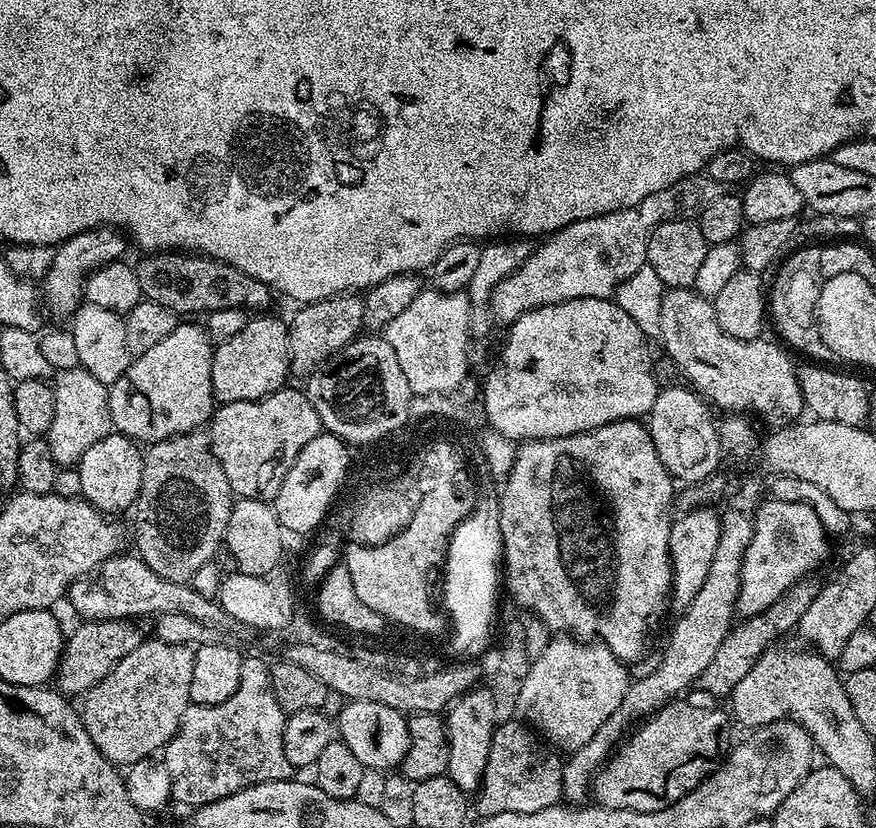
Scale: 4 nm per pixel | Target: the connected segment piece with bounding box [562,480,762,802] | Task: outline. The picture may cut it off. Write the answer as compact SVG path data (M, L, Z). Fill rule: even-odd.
M756 480L742 481L740 489L732 497L730 496L727 497L728 505L722 508L718 550L714 550L714 562L710 562L710 574L706 574L706 582L702 582L702 590L694 594L690 606L679 613L680 617L677 618L676 625L668 636L668 645L660 656L660 665L653 672L648 672L637 680L635 677L629 683L626 698L622 698L618 710L614 710L614 714L606 718L604 725L581 749L571 753L564 760L562 786L565 801L583 801L580 799L587 792L589 795L598 773L607 765L617 745L625 739L629 731L628 724L635 725L643 721L662 706L675 700L677 696L689 691L702 674L702 670L710 666L718 646L722 646L722 638L726 638L730 621L733 619L731 616L736 612L742 562L746 546L749 545L753 534L756 509L762 503L760 484Z

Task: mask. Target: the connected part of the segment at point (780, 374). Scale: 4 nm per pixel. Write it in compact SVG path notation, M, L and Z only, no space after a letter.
M670 288L665 291L662 297L662 326L659 339L664 340L663 351L676 363L681 377L705 401L711 402L717 409L725 408L725 413L761 416L766 423L772 424L768 426L783 426L793 423L799 417L796 415L805 411L800 383L796 377L798 368L797 365L792 365L793 357L779 343L771 344L767 338L739 340L726 334L726 330L718 326L713 301L692 288Z

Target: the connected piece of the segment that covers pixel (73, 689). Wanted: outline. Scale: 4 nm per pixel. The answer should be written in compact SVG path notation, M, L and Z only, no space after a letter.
M84 620L73 632L67 633L64 653L60 655L60 664L56 667L54 684L63 695L80 698L88 693L119 660L126 658L130 650L143 644L146 633L132 620Z

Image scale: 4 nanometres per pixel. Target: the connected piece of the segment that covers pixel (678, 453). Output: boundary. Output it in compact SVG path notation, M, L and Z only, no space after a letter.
M683 385L657 391L646 427L659 460L677 481L700 483L717 471L716 459L722 456L720 433L717 421L712 421L713 409L706 407L707 403L693 389Z

